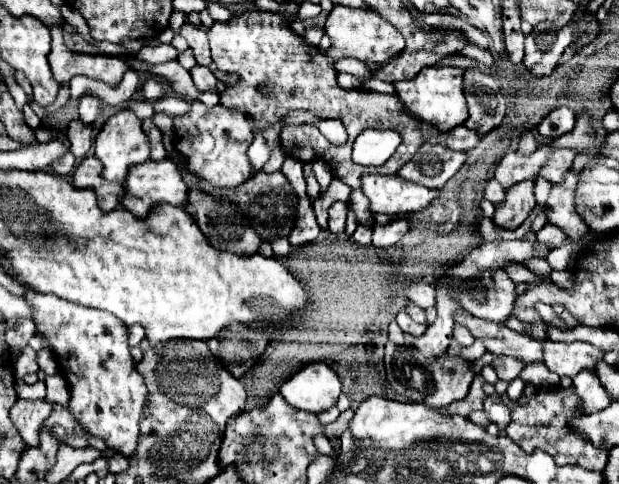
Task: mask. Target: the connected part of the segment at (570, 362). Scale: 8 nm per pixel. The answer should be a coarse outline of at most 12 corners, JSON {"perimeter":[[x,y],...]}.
{"perimeter":[[586,342],[542,344],[544,364],[574,378],[602,352]]}

